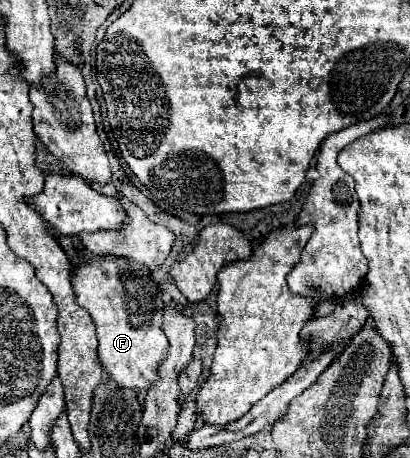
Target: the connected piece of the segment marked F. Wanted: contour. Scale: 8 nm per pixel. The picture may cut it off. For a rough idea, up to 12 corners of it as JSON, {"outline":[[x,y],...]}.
{"outline":[[129,259],[73,271],[99,361],[147,391],[165,357],[165,297]]}

